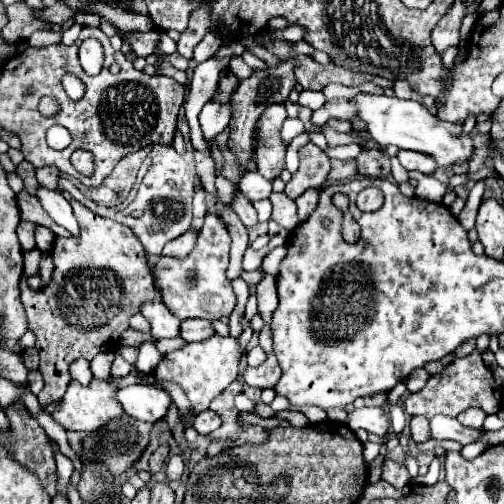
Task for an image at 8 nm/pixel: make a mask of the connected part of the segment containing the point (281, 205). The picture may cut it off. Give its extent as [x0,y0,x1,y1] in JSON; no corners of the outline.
[270,193,300,231]

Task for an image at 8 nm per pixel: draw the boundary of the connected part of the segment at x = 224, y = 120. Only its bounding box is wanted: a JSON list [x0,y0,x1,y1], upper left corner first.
[200,101,230,141]

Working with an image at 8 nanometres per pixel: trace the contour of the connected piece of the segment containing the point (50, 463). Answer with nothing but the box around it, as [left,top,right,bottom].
[6,401,56,497]

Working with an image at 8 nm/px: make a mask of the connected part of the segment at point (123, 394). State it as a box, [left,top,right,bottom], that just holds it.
[116,385,170,423]

